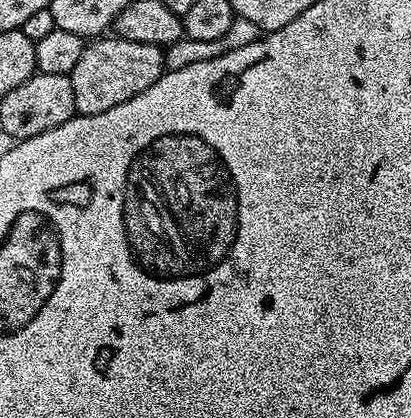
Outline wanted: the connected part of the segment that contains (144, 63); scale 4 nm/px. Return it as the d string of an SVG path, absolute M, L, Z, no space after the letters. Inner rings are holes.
M115 34L93 39L70 73L77 113L81 116L102 114L102 110L110 110L118 106L118 102L126 102L134 98L134 94L142 94L142 90L154 86L156 79L166 71L164 51L159 44L121 40Z

